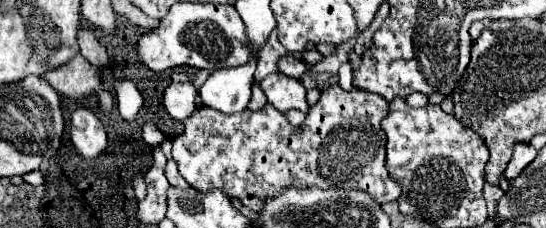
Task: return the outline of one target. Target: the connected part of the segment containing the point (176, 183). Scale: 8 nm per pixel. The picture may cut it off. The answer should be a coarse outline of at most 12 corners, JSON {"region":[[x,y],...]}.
{"region":[[175,161],[165,167],[165,177],[177,189],[191,187],[181,179]]}

